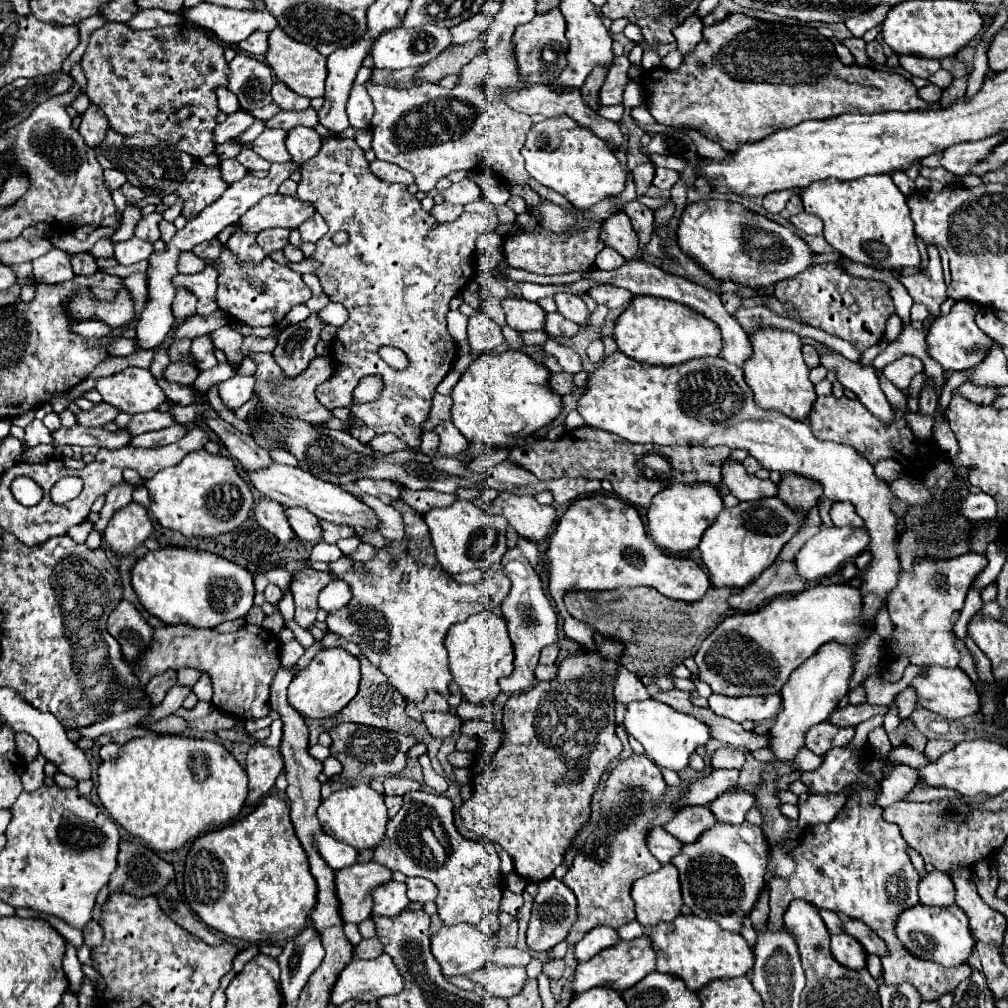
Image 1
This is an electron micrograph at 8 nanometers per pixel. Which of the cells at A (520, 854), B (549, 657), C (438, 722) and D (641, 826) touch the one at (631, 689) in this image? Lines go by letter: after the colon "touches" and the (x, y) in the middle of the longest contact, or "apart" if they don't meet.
A: touches (614, 684)
B: apart
C: apart
D: apart

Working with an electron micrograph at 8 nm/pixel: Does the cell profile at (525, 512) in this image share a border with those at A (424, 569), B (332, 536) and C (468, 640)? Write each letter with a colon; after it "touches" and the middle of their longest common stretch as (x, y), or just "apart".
A: apart
B: apart
C: apart

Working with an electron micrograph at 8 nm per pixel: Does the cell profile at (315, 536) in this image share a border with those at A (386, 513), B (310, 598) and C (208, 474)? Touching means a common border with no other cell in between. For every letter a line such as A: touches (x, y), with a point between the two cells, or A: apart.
A: apart
B: apart
C: apart

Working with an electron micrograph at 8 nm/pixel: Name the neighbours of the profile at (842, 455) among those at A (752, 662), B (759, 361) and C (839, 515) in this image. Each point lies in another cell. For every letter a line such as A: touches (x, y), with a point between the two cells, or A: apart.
A: touches (860, 611)
B: touches (763, 408)
C: touches (854, 508)

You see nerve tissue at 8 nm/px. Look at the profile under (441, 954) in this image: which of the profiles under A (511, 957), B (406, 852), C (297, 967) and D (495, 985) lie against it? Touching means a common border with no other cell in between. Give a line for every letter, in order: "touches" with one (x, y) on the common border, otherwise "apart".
A: touches (492, 955)
B: touches (473, 925)
C: apart
D: touches (477, 969)

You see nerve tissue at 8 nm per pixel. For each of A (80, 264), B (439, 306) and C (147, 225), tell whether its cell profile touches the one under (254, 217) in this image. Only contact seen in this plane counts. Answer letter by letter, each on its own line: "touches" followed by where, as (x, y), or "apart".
A: apart
B: touches (307, 201)
C: apart

